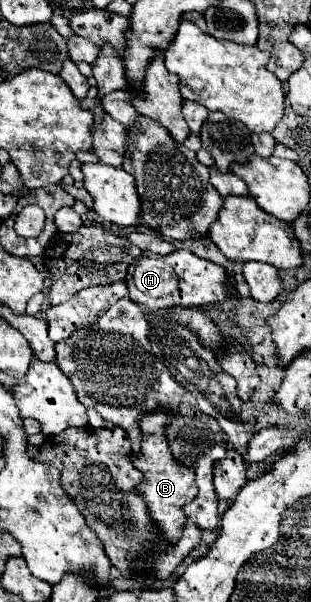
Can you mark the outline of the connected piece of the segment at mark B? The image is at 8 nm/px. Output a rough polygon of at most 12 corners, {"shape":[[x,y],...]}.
{"shape":[[166,411],[140,423],[140,493],[168,543],[186,523],[198,489],[192,469],[166,447]]}

